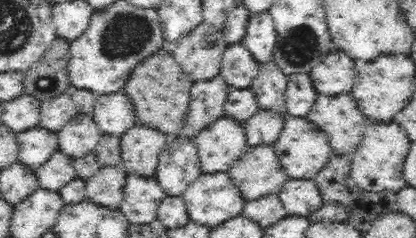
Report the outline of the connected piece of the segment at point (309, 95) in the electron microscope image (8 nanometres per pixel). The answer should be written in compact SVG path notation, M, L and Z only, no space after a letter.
M309 73L287 75L285 105L292 116L306 118L312 108L317 92L312 86Z

